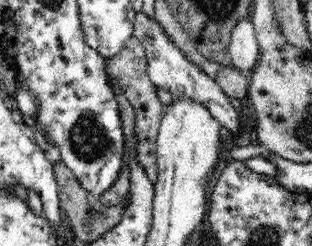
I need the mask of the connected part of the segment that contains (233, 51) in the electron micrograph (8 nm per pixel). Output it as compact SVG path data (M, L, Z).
M249 18L241 20L232 33L229 43L229 56L232 65L250 76L259 61L259 43L256 39L255 27Z

